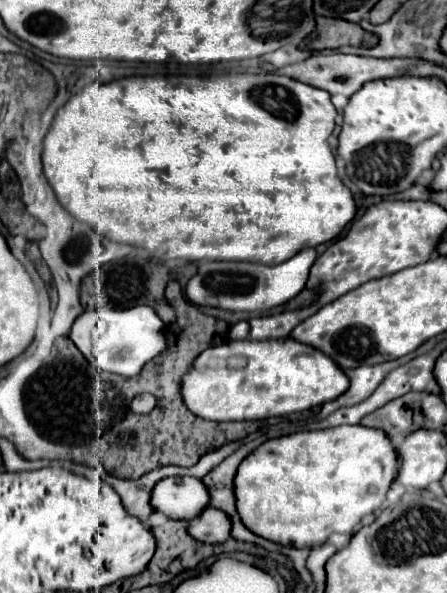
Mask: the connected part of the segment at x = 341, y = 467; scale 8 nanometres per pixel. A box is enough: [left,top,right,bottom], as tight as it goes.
[234,426,398,548]

